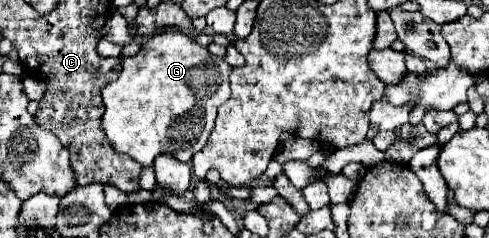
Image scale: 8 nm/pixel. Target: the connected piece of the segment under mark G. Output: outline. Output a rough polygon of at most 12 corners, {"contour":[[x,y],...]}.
{"contour":[[153,35],[103,87],[103,129],[143,167],[189,163],[231,65]]}

